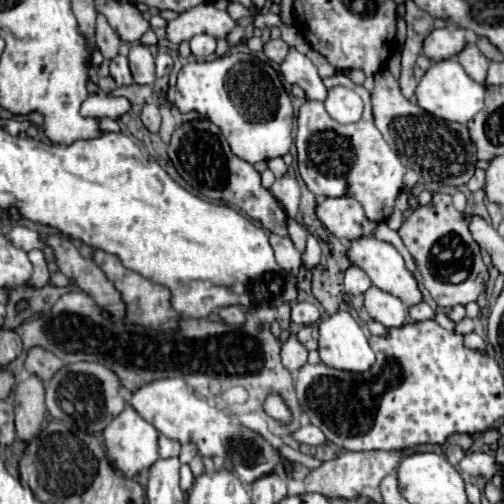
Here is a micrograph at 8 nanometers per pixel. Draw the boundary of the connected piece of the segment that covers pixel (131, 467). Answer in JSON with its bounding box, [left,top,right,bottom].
[103,406,161,478]

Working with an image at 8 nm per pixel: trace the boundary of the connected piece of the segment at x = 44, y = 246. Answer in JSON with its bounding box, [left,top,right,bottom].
[7,226,55,262]

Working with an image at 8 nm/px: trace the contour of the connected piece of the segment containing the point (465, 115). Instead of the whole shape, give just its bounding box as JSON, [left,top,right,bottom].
[415,58,485,124]

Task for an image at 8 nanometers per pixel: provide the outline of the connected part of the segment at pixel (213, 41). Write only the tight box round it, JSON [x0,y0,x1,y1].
[191,36,217,58]

